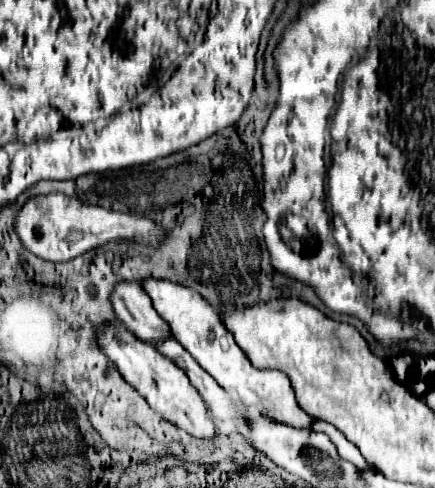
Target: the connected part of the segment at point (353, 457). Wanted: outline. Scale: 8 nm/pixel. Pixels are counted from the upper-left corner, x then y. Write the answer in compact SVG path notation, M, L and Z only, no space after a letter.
M316 420L316 422L312 422L312 426L310 426L310 428L312 428L312 430L316 430L316 432L324 432L324 434L328 434L328 438L332 438L332 444L336 446L338 454L340 454L344 460L348 460L348 462L356 464L360 470L374 470L370 464L366 464L366 460L362 458L360 450L358 450L352 442L348 442L348 440L344 438L344 434L342 434L340 430L336 430L332 424Z

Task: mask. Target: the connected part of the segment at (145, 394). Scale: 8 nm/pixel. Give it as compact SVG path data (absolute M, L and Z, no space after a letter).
M116 322L116 326L100 326L96 342L100 342L100 350L104 350L104 356L110 358L114 366L118 366L120 376L132 388L136 388L142 398L146 398L154 412L168 418L194 438L212 438L216 434L216 424L212 418L208 418L206 406L196 388L190 384L184 370L180 370L172 360L156 352L154 346L148 346L148 342L140 342L140 338L136 338L130 330L124 330L122 322Z

